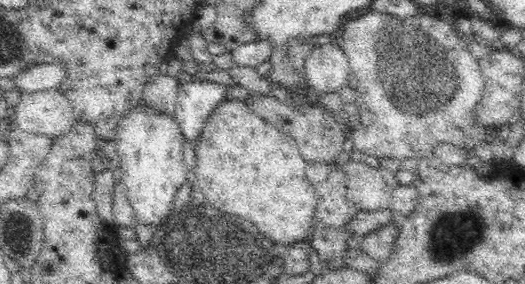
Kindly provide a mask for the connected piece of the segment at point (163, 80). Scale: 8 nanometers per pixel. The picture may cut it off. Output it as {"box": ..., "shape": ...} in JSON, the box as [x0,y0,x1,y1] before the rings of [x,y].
{"box":[142,74,185,114],"shape":[[[156,74],[146,83],[142,94],[142,104],[144,106],[154,106],[154,108],[166,114],[175,113],[178,99],[178,88],[185,76],[179,80],[168,74]]]}

